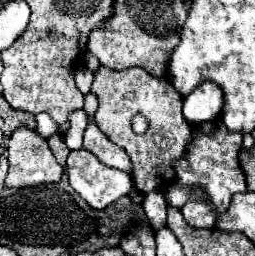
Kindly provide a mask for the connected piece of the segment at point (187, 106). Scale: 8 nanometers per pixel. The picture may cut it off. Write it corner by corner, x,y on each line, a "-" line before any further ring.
206,82
204,86
198,86
192,94
184,98
184,118
190,124
202,124
202,122
212,122
218,118
222,110
222,90
218,86
212,86

